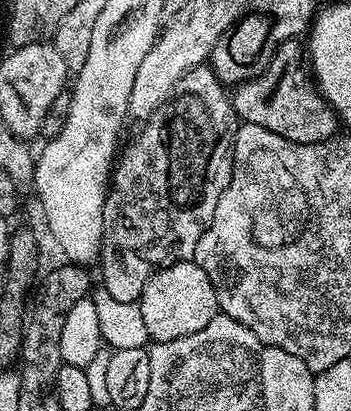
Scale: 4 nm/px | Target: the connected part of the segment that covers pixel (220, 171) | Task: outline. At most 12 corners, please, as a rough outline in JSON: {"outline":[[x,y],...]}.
{"outline":[[201,66],[110,176],[102,287],[195,257],[238,117]]}

